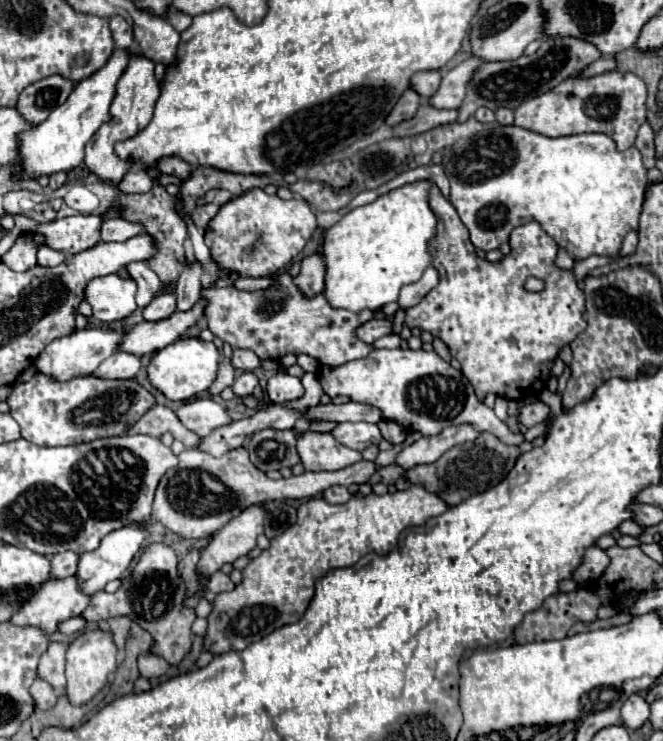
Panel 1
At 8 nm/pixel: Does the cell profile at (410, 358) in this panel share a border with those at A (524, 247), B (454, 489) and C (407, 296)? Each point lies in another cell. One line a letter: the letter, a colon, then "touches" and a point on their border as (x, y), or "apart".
A: touches (471, 385)
B: touches (499, 439)
C: apart

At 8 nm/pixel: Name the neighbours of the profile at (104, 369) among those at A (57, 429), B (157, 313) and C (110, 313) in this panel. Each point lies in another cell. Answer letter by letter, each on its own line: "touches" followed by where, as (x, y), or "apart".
A: touches (112, 379)
B: apart
C: apart

